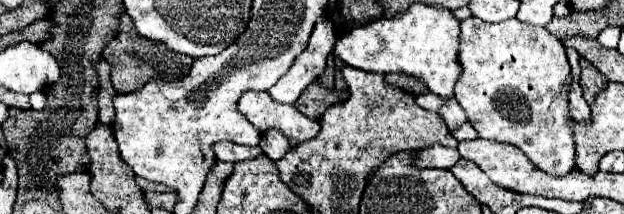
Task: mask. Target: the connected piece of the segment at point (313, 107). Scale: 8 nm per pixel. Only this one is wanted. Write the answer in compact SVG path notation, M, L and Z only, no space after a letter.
M320 80L312 82L304 92L302 96L294 102L294 106L304 112L308 118L312 120L320 120L320 116L324 114L324 110L328 106L334 106L334 104L342 104L348 100L348 92L344 90L338 90L338 88L324 88L320 84Z

